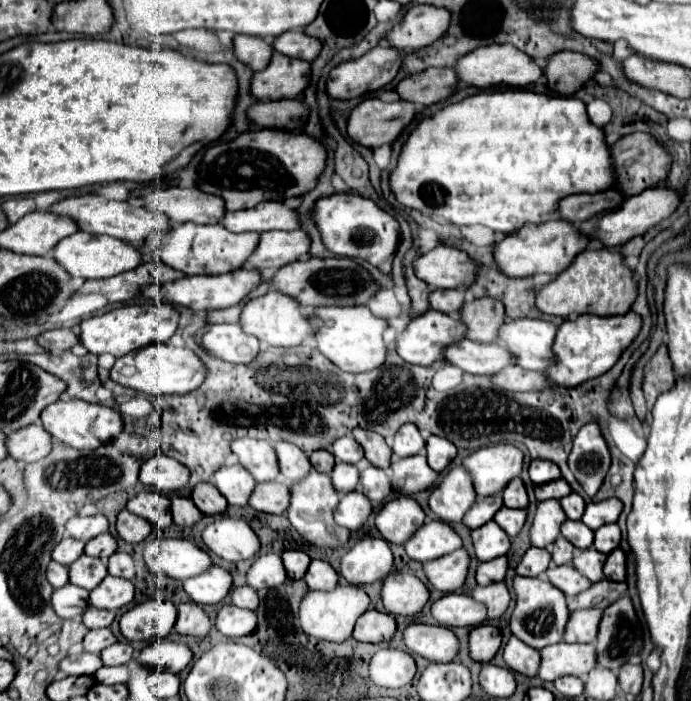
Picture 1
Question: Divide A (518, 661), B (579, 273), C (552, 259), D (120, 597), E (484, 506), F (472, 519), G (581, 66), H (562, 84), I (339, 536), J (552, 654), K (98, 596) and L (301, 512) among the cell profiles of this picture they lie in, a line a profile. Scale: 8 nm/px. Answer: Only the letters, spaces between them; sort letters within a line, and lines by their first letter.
A
B
C
D K
E F
G H
I L
J

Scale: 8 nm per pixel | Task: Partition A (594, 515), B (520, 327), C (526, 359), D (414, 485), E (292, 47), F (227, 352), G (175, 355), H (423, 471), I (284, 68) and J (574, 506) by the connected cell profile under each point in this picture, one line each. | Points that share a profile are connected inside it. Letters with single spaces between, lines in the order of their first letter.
A
B C
D H
E
F
G
I
J

